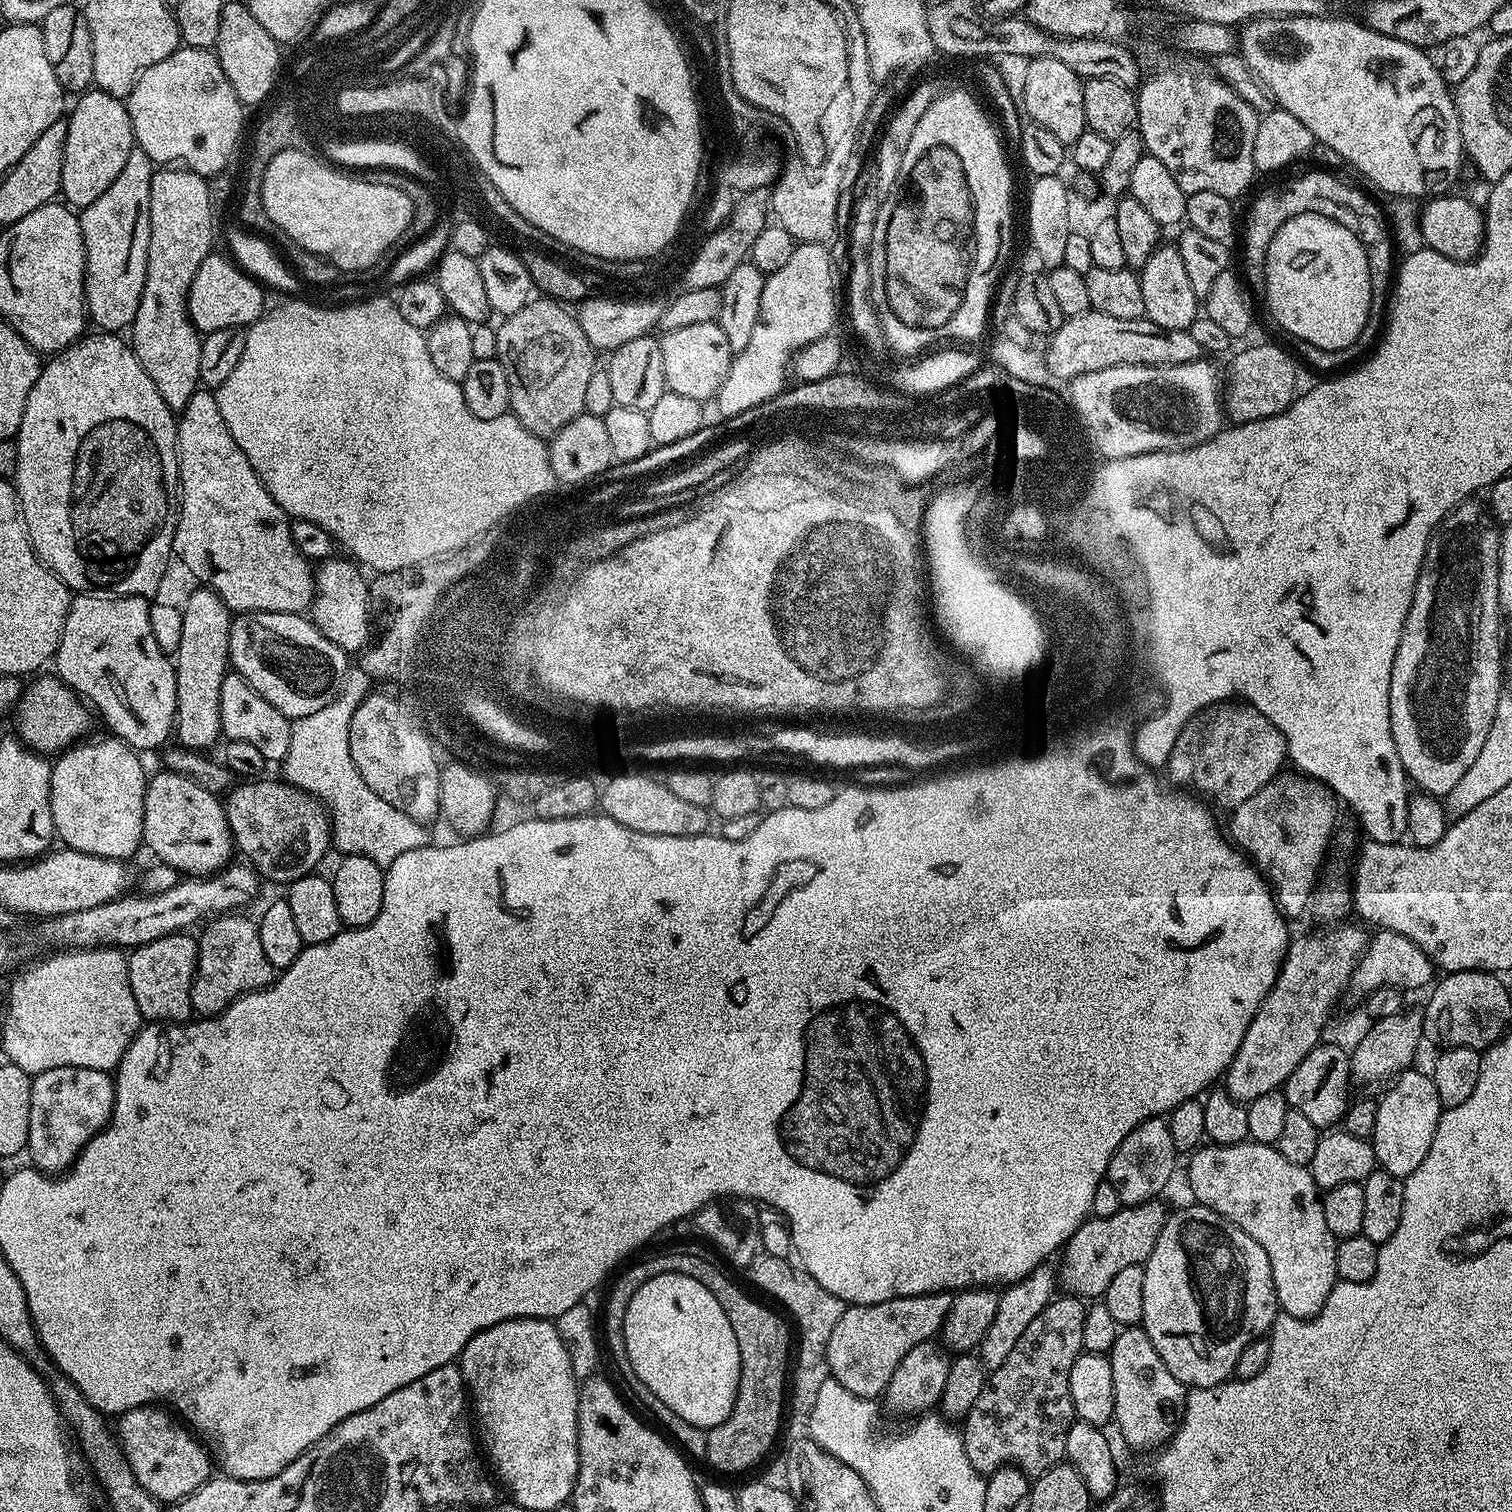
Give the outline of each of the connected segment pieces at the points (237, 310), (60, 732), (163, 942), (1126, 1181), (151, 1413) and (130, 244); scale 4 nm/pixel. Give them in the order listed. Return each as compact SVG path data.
M209 254L202 266L198 266L198 274L194 274L194 282L190 282L188 291L188 313L192 325L201 334L219 328L247 329L266 311L262 284L237 267L227 255L216 255Z
M37 675L25 683L24 693L20 695L20 702L14 709L15 715L20 715L18 736L36 752L59 754L87 737L84 735L91 730L94 716L89 705L81 700L72 689L66 687L59 676L44 675Z
M175 932L127 953L130 990L134 990L134 1002L138 1002L138 1010L145 1021L188 1022L193 1019L190 990L196 973L198 940L195 935L188 935L192 934Z
M1157 1118L1142 1122L1118 1146L1118 1150L1110 1158L1110 1166L1106 1177L1107 1183L1118 1190L1121 1205L1145 1203L1155 1200L1160 1191L1172 1180L1176 1172L1178 1153L1174 1146L1174 1138L1170 1138L1170 1126L1167 1119Z
M160 1406L135 1408L119 1417L118 1424L118 1443L124 1450L124 1459L134 1472L134 1478L154 1499L181 1500L213 1475L214 1464L208 1450L171 1411Z
M133 147L130 158L126 158L118 178L114 178L114 182L110 182L110 186L104 193L79 213L86 250L84 271L86 316L91 323L92 320L96 323L97 329L113 334L123 333L138 314L138 302L142 298L142 290L146 282L146 262L150 242L150 178L153 171L152 159L140 148Z

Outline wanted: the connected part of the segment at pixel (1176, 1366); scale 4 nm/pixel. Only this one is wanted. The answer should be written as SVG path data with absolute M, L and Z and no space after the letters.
M1195 1202L1189 1205L1167 1217L1153 1253L1143 1263L1146 1283L1142 1286L1142 1327L1150 1342L1154 1342L1158 1358L1166 1362L1166 1370L1170 1370L1185 1389L1191 1390L1209 1388L1229 1379L1236 1371L1238 1354L1271 1329L1278 1305L1266 1250L1262 1250L1250 1234L1214 1210Z

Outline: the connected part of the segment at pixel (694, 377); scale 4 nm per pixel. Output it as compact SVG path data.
M698 322L698 326L682 326L680 330L664 332L659 337L659 342L662 350L662 370L668 383L667 391L686 394L686 398L701 402L711 401L722 386L734 355L719 323Z

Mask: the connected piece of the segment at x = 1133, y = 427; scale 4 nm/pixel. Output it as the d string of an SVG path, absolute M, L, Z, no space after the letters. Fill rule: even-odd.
M1201 358L1191 360L1185 364L1170 365L1116 365L1108 369L1094 370L1093 373L1084 373L1070 380L1070 391L1076 396L1077 407L1084 412L1084 419L1088 421L1089 427L1096 432L1100 440L1100 447L1112 457L1129 457L1136 454L1150 454L1151 452L1184 452L1188 448L1198 446L1207 440L1213 440L1222 431L1226 424L1226 409L1222 399L1222 372L1211 364L1211 359Z

